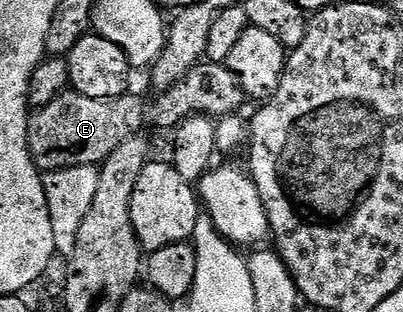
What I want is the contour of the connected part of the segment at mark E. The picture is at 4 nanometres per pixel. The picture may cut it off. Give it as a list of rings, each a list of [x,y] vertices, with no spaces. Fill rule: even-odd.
[[[207,61],[194,64],[178,85],[174,85],[168,91],[159,92],[155,97],[157,99],[144,100],[140,95],[129,93],[111,99],[110,97],[86,97],[71,89],[62,92],[58,97],[54,97],[54,101],[50,101],[50,105],[35,108],[31,112],[28,121],[28,144],[34,165],[41,173],[75,167],[96,167],[108,159],[110,153],[114,153],[114,149],[122,145],[122,141],[139,136],[144,126],[176,129],[194,113],[197,116],[207,117],[235,115],[240,111],[239,107],[246,103],[246,96],[238,85],[234,73],[230,73],[230,69],[223,63]]]

